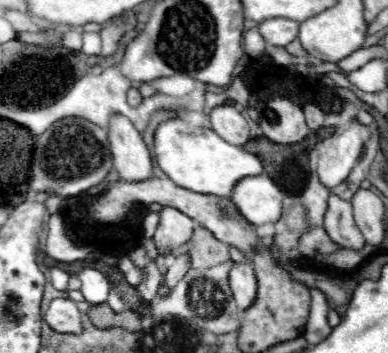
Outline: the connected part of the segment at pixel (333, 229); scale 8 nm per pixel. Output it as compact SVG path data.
M330 194L328 198L328 208L324 214L324 228L328 236L342 248L358 250L364 246L364 236L362 232L358 232L358 226L354 224L350 204L336 194Z

